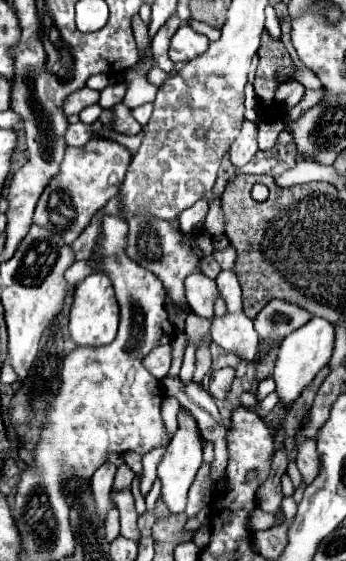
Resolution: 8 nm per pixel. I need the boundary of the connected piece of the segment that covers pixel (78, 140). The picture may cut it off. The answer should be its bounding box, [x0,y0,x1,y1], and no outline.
[64,122,96,146]

